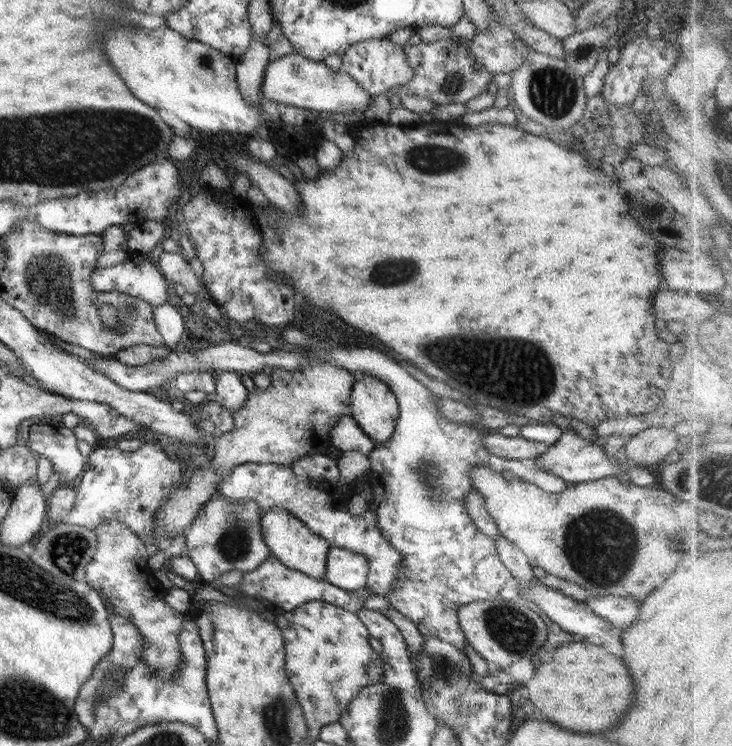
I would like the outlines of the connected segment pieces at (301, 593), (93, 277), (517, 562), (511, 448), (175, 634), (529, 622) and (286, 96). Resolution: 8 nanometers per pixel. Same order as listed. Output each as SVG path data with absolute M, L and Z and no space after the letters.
M270 556L256 570L243 573L242 580L235 587L242 594L246 594L246 597L250 596L250 598L262 600L262 602L268 600L270 604L274 604L274 606L278 606L278 608L282 608L286 612L290 612L294 608L313 600L328 601L350 612L354 612L362 608L366 598L371 596L370 593L366 593L365 588L357 591L342 590L326 580L318 580L304 575L298 570L290 569L283 565L275 556Z
M132 250L129 251L129 256L121 264L109 268L95 268L89 277L89 284L96 291L128 294L146 301L153 307L168 303L167 282L167 279L160 273L160 269L149 258L149 255Z
M501 535L494 540L500 560L512 573L513 578L517 579L519 584L530 584L530 582L540 581L532 573L533 566L522 550Z
M501 433L488 434L482 438L486 450L500 458L521 461L534 459L548 450L546 445L539 445L526 440L518 435L517 437L506 437Z
M104 521L93 532L98 538L98 544L92 560L85 568L86 583L106 599L111 613L128 619L142 633L146 642L142 650L146 666L149 670L158 671L158 675L168 681L170 677L174 677L174 671L178 671L178 665L182 665L178 641L186 615L166 603L163 598L166 590L159 587L156 573L148 565L148 559L156 552L156 548L146 546L122 521Z
M496 598L493 601L471 602L459 606L457 611L458 623L466 640L486 663L492 662L504 670L522 658L532 659L532 656L536 658L542 656L542 644L548 636L546 623L526 605Z
M289 53L268 62L264 78L262 78L260 94L280 104L315 110L323 115L327 115L329 112L336 112L336 114L364 113L373 98L346 72L332 70L323 61L310 60L297 53Z

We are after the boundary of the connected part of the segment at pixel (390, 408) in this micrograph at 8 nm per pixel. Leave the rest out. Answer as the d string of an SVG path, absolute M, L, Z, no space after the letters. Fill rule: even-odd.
M356 376L350 394L352 418L375 443L388 441L400 415L392 390L376 377Z

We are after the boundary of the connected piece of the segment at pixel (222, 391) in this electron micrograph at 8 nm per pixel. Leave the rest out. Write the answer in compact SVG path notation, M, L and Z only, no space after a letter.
M213 370L216 377L216 402L231 412L242 408L248 399L249 391L242 383L240 374L230 370Z

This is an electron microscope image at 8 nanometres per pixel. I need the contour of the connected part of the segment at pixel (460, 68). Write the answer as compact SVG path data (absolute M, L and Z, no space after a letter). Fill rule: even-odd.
M448 37L436 42L420 42L418 45L404 45L406 61L412 67L414 76L408 84L402 85L402 92L410 95L429 98L434 104L466 103L480 94L490 90L492 72L486 70L484 64L476 61L468 46L470 39L464 37Z

